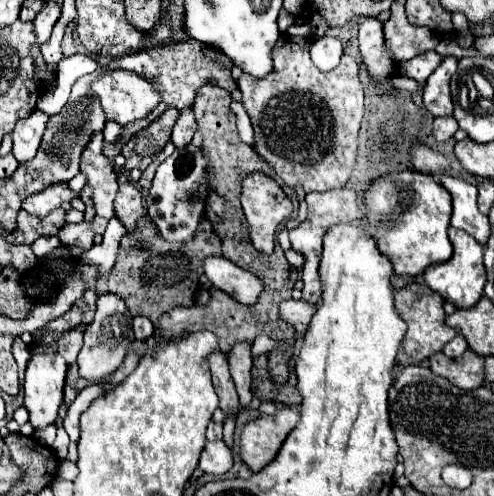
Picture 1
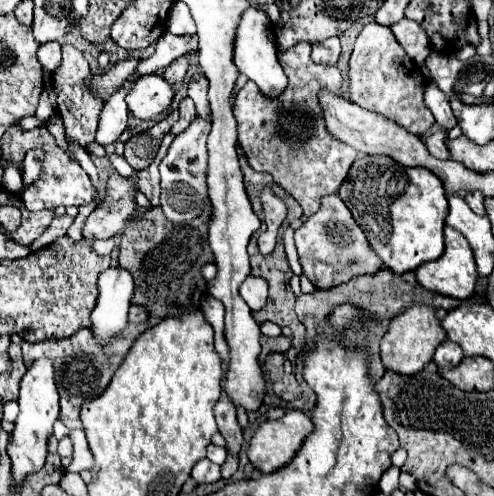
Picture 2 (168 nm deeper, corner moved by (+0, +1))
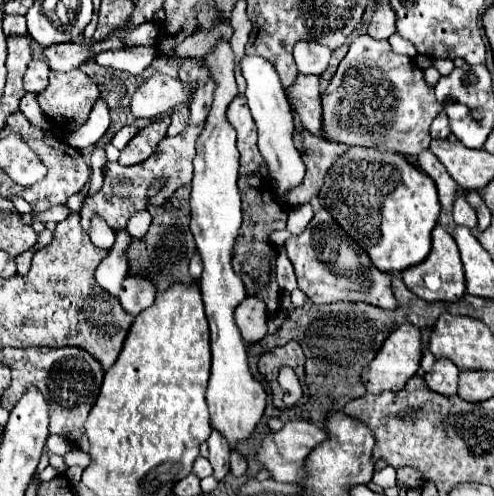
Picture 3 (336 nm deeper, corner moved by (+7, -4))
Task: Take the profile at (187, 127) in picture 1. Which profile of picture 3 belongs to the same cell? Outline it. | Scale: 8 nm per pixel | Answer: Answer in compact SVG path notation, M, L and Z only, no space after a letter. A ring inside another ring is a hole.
M179 107L171 113L171 125L167 129L167 135L173 137L173 135L179 135L185 127L189 125L189 107Z

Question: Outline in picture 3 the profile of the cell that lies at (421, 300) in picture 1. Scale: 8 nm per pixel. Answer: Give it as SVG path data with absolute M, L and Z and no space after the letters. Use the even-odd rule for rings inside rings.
M401 325L385 339L375 359L364 368L361 374L363 385L373 395L383 391L395 393L397 389L403 389L405 383L417 373L419 361L421 361L421 333L413 325Z

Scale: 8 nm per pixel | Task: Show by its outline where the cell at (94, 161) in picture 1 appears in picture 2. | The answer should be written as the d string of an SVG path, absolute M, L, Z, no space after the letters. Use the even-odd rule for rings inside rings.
M62 44L62 64L56 68L56 72L52 76L52 86L54 86L54 90L58 90L58 112L64 118L66 136L70 138L70 142L78 142L84 150L88 150L88 144L92 144L96 138L96 128L98 128L102 106L104 106L100 102L100 98L94 96L84 86L84 78L88 78L90 74L92 72L90 72L84 52L80 52L72 44Z

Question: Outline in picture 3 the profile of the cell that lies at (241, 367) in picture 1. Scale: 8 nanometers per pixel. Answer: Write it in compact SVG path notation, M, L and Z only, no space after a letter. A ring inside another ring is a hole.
M231 451L231 473L235 477L243 477L247 473L247 461L239 455L239 451Z

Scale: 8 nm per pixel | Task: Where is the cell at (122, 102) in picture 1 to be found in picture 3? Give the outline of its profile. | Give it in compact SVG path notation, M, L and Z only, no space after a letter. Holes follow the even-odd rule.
M155 73L135 91L131 99L131 111L135 117L151 119L169 113L181 103L189 103L193 91L195 89L191 85L185 85L181 79Z

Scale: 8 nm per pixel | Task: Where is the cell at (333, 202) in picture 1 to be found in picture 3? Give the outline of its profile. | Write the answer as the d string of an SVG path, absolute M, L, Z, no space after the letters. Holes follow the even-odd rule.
M321 209L313 215L305 231L285 243L287 257L295 267L299 289L315 305L327 305L338 301L365 301L381 309L397 309L397 299L391 289L391 275L379 271L369 255L353 243L353 239L333 221L333 217Z

